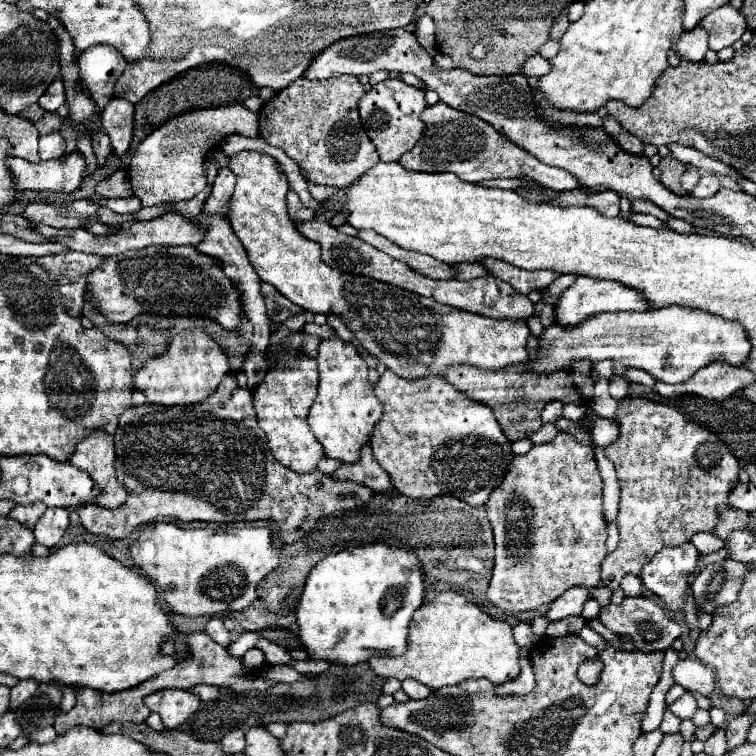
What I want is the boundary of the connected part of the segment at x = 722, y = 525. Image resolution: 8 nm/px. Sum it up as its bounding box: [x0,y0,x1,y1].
[715,508,751,540]

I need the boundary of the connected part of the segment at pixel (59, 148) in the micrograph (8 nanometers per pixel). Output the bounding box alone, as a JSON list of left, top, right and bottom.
[39,132,67,160]

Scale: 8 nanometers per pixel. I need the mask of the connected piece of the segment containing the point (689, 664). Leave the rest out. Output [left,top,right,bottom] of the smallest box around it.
[673,658,715,696]

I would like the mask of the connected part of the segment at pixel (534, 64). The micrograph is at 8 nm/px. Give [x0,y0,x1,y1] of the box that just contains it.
[523,54,551,76]

